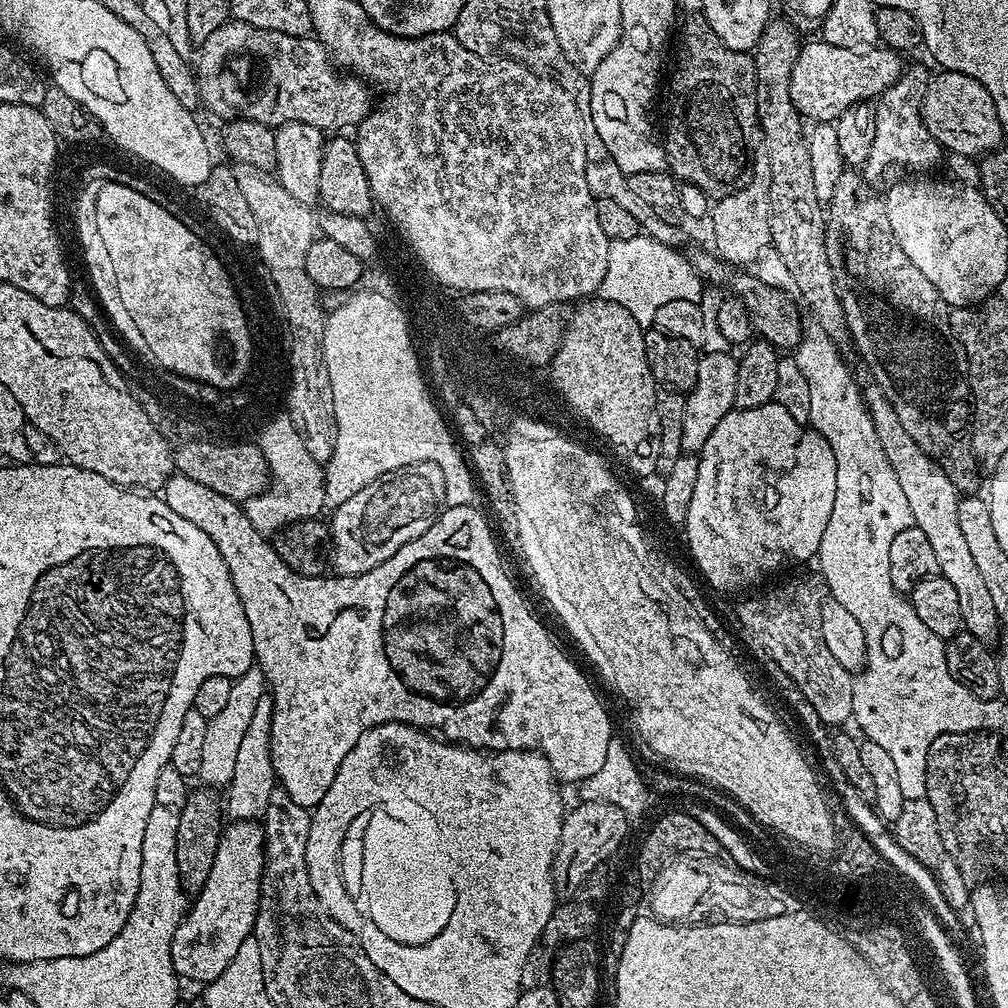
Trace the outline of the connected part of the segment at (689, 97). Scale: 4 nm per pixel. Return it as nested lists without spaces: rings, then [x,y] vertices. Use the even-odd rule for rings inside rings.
[[[688,14],[683,17],[682,23],[678,28],[678,36],[680,32],[680,45],[676,48],[676,69],[672,72],[672,81],[667,81],[666,92],[668,88],[668,133],[663,133],[662,143],[664,146],[664,155],[667,163],[670,165],[671,175],[675,176],[677,181],[684,184],[693,184],[698,186],[698,190],[702,190],[702,194],[706,194],[709,201],[715,202],[726,198],[731,192],[741,187],[742,181],[745,179],[746,173],[750,168],[750,147],[748,148],[748,103],[757,99],[756,90],[756,61],[747,52],[739,52],[738,50],[730,50],[726,46],[726,42],[722,42],[722,38],[718,38],[718,34],[714,34],[714,30],[710,26],[708,19],[703,14]]]

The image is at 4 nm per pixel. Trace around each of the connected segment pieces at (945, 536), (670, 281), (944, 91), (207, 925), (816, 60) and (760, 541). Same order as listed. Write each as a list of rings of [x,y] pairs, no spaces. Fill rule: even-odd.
[[[868,382],[868,385],[866,383],[863,385],[862,392],[866,397],[866,407],[872,415],[880,449],[885,452],[890,467],[894,470],[894,475],[898,478],[898,483],[902,486],[902,491],[910,504],[914,527],[922,530],[922,534],[926,534],[930,547],[934,549],[940,575],[944,576],[946,582],[950,582],[950,586],[954,586],[954,591],[958,593],[958,603],[962,605],[963,631],[974,634],[974,638],[979,640],[992,642],[992,639],[1002,631],[1002,625],[998,618],[998,610],[994,610],[994,597],[990,595],[990,590],[982,579],[982,573],[978,571],[974,557],[970,555],[966,537],[962,534],[962,526],[958,526],[961,493],[956,491],[954,482],[950,482],[950,478],[940,468],[939,463],[929,458],[914,442],[914,438],[906,434],[898,414],[894,414],[894,408],[890,406],[886,394],[882,394],[880,387],[874,382]]]
[[[643,234],[625,240],[613,240],[608,245],[608,265],[600,283],[599,295],[605,300],[630,310],[641,326],[655,325],[658,310],[666,302],[700,303],[706,291],[705,281],[696,273],[691,261],[678,253],[671,244],[663,244]]]
[[[947,70],[927,85],[927,92],[922,101],[924,124],[932,136],[949,153],[966,155],[973,158],[983,157],[996,151],[1005,143],[1006,133],[1002,130],[990,94],[974,78],[961,72]]]
[[[255,819],[232,820],[221,831],[218,850],[214,854],[214,866],[210,866],[210,878],[202,886],[202,890],[194,897],[196,904],[187,909],[186,915],[177,923],[174,938],[170,941],[170,962],[174,966],[177,977],[188,980],[204,980],[210,982],[230,966],[234,954],[245,947],[244,940],[253,935],[256,916],[260,913],[260,898],[265,887],[264,870],[266,867],[266,841],[264,825]]]
[[[816,38],[813,44],[805,43],[800,49],[800,54],[794,62],[794,70],[790,74],[790,98],[794,106],[800,111],[805,121],[828,120],[834,122],[850,106],[875,101],[881,97],[885,90],[890,87],[902,73],[900,66],[901,57],[894,51],[869,50],[865,53],[852,50],[842,50],[840,46],[830,46],[823,38]]]
[[[775,402],[763,404],[757,408],[737,408],[732,411],[714,426],[714,434],[706,438],[704,449],[699,452],[698,462],[698,482],[694,482],[694,498],[690,498],[690,514],[686,531],[688,531],[688,548],[692,551],[692,560],[700,567],[702,575],[708,579],[708,584],[712,588],[717,588],[720,592],[740,592],[743,588],[748,588],[751,584],[759,582],[763,576],[768,576],[771,572],[776,572],[780,564],[787,560],[812,560],[817,555],[822,536],[826,531],[826,524],[830,520],[831,511],[834,510],[835,490],[838,486],[838,474],[836,473],[834,451],[830,448],[830,443],[823,434],[816,431],[811,426],[798,423],[782,406]]]

